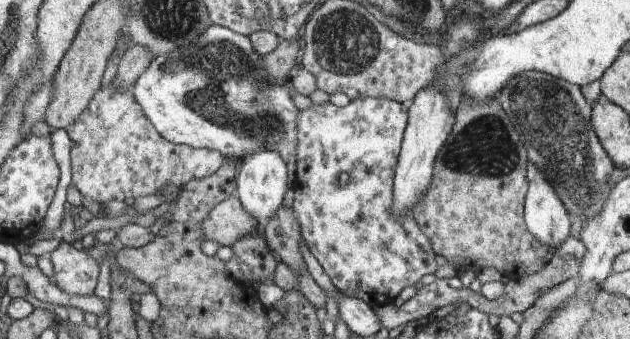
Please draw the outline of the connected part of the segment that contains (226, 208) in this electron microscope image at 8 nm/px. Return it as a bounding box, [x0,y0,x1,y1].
[204,194,262,246]

